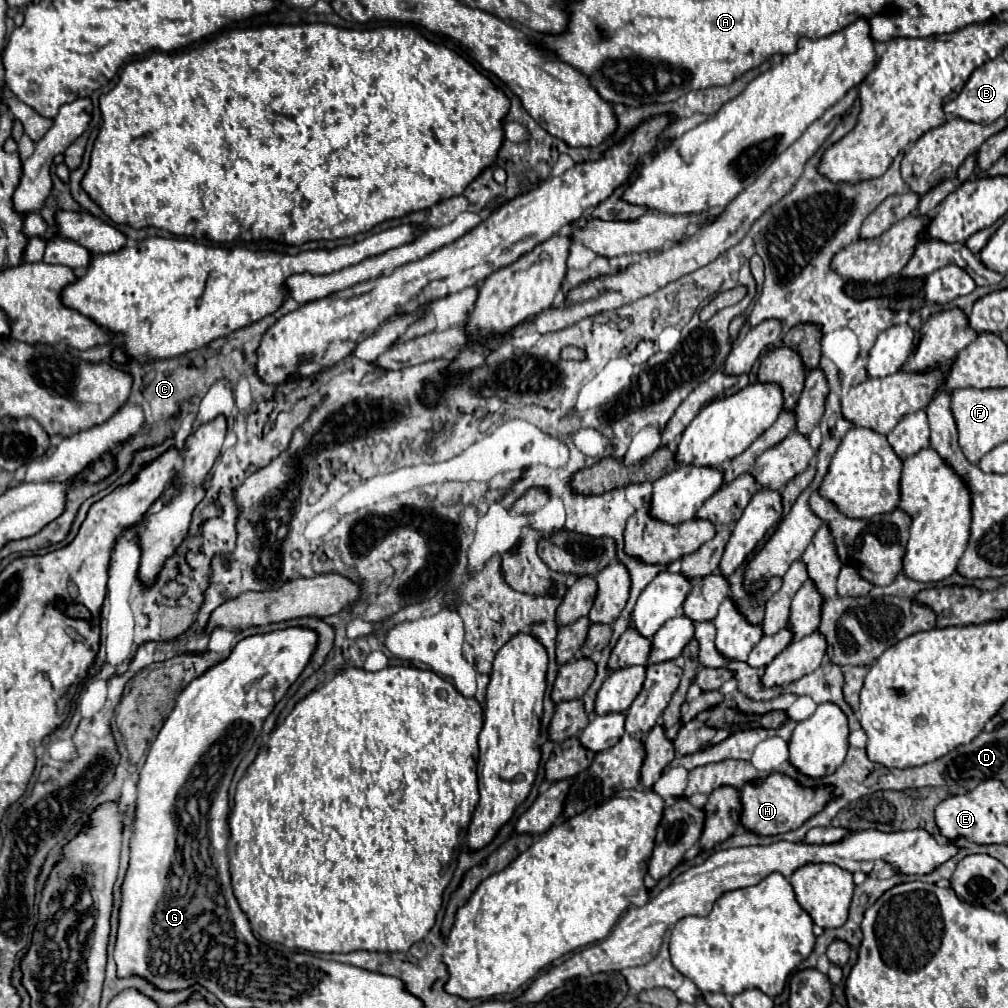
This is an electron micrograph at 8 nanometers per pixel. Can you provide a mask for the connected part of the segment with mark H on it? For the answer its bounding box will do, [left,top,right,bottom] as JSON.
[740,772,834,836]

